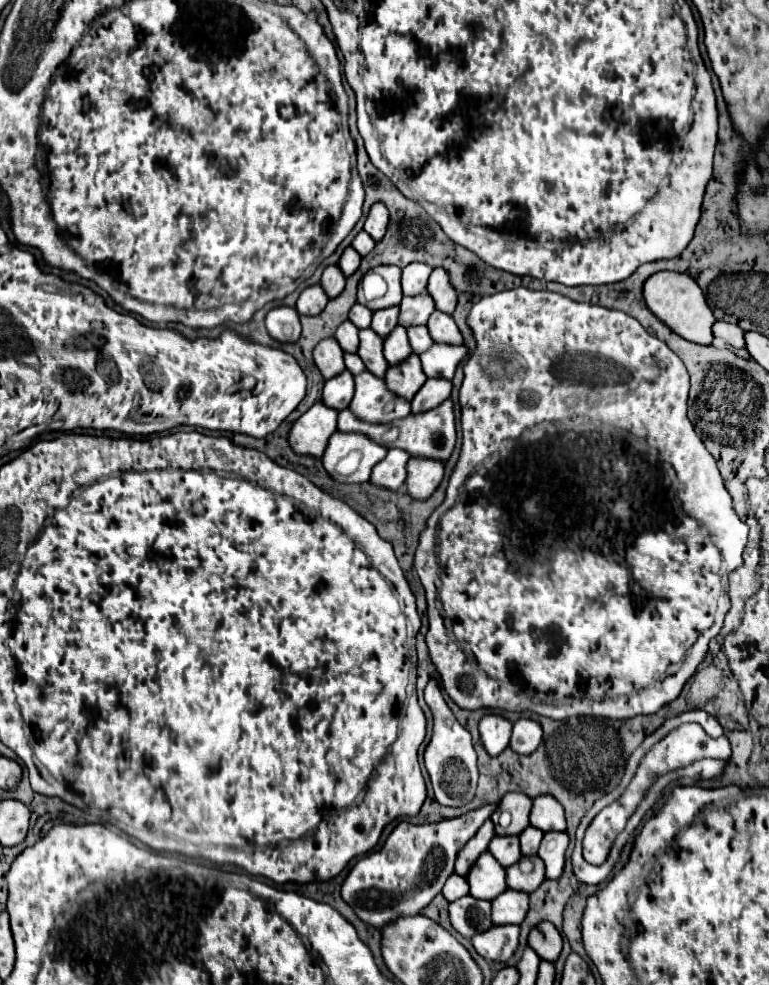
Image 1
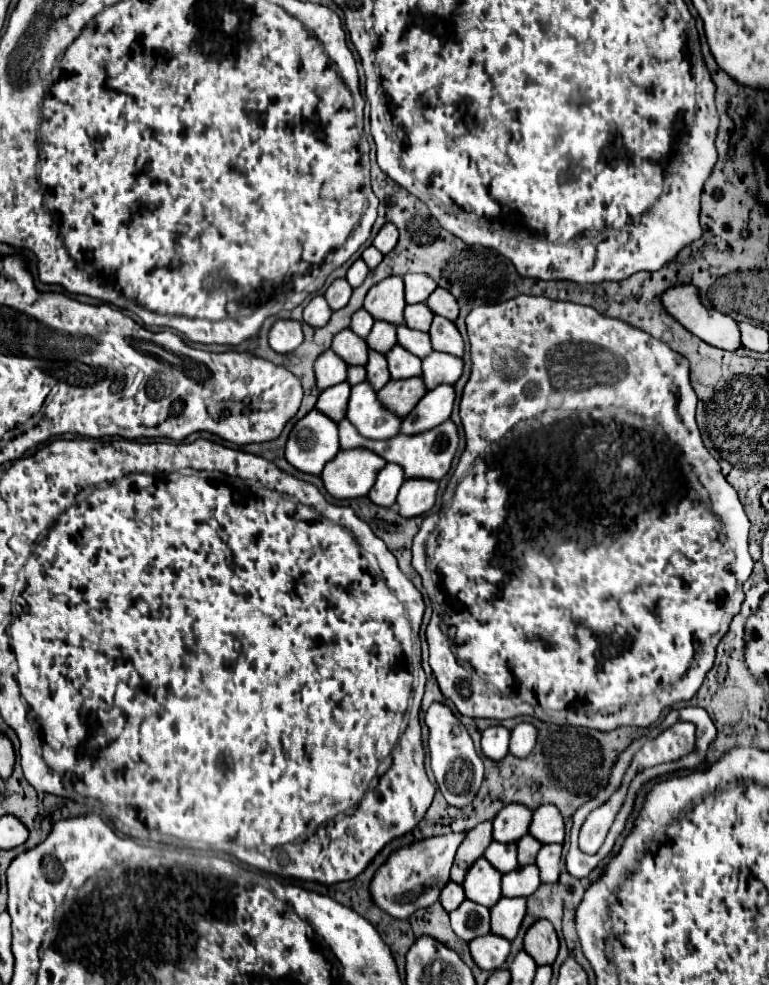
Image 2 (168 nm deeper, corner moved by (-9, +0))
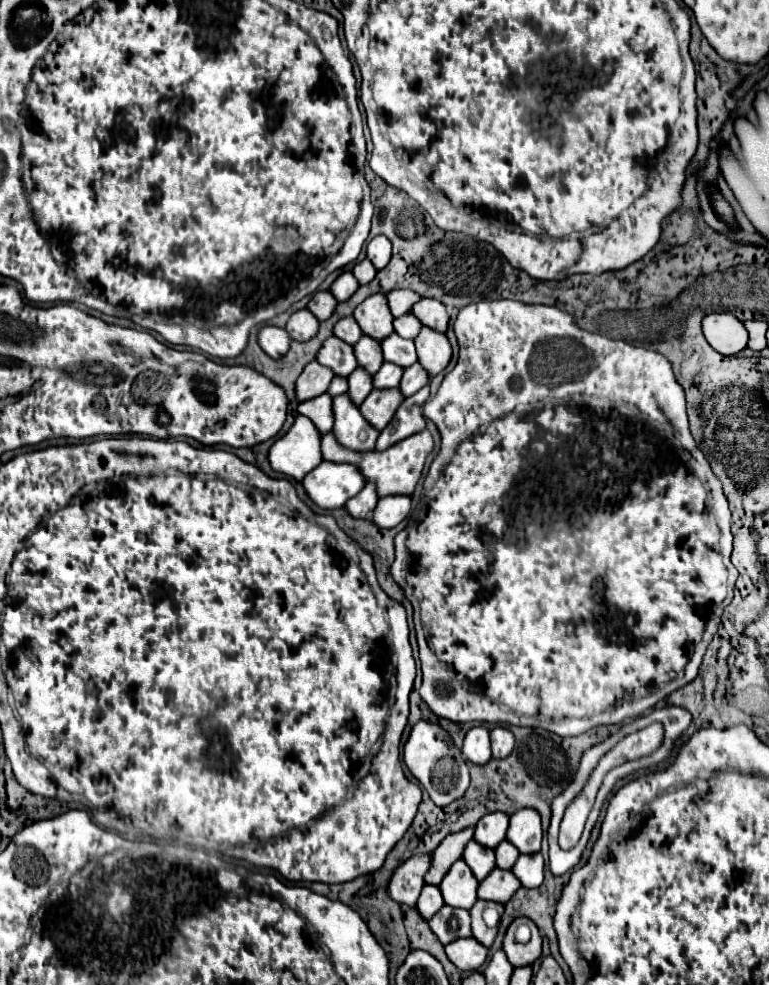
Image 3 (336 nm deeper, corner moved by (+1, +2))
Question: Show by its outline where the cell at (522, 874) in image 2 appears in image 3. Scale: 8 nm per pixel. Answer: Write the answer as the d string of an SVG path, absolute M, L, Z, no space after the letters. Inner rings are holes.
M493 869L481 883L479 883L479 899L487 901L497 901L497 903L507 903L515 891L521 887L521 881L511 871L503 869Z

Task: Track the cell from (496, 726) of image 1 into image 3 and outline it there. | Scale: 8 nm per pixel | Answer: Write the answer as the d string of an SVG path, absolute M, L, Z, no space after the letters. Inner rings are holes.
M485 727L469 729L469 733L465 735L465 743L463 743L461 751L463 751L465 759L469 759L477 765L485 765L491 759L489 729L485 729Z

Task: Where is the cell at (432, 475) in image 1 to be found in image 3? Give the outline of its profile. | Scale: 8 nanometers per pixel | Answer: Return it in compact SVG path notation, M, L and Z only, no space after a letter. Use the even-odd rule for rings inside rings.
M389 495L385 499L379 499L373 521L385 529L391 529L399 525L411 511L411 497L409 495Z

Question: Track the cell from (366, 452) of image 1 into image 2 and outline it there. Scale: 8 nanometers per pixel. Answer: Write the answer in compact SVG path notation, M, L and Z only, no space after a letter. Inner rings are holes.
M367 449L339 451L333 461L329 461L321 473L327 493L335 499L357 499L365 497L385 461Z

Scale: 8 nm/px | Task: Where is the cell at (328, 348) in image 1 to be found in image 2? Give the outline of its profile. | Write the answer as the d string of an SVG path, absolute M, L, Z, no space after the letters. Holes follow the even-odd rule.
M327 349L319 359L315 361L315 381L319 391L325 391L333 385L339 385L347 379L347 365L341 361L331 349Z

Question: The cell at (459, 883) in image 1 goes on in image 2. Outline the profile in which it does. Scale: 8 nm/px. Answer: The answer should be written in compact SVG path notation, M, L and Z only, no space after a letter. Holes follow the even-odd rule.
M447 883L447 887L443 887L441 891L441 897L439 897L443 909L449 913L453 909L457 909L463 901L465 901L465 895L463 895L463 887L457 885L457 883Z

